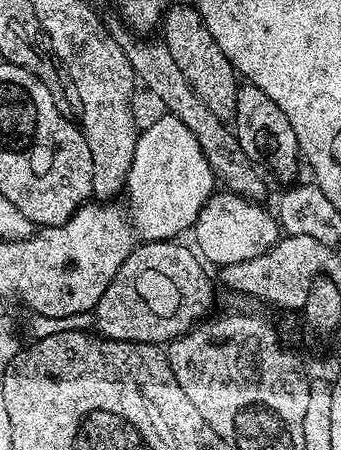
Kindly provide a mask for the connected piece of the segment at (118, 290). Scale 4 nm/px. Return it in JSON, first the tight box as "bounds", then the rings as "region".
{"bounds":[97,239,214,345],"region":[[[166,239],[136,247],[100,297],[97,334],[116,341],[169,345],[199,326],[214,307],[214,283],[206,276],[203,260],[190,251],[182,241]]]}

